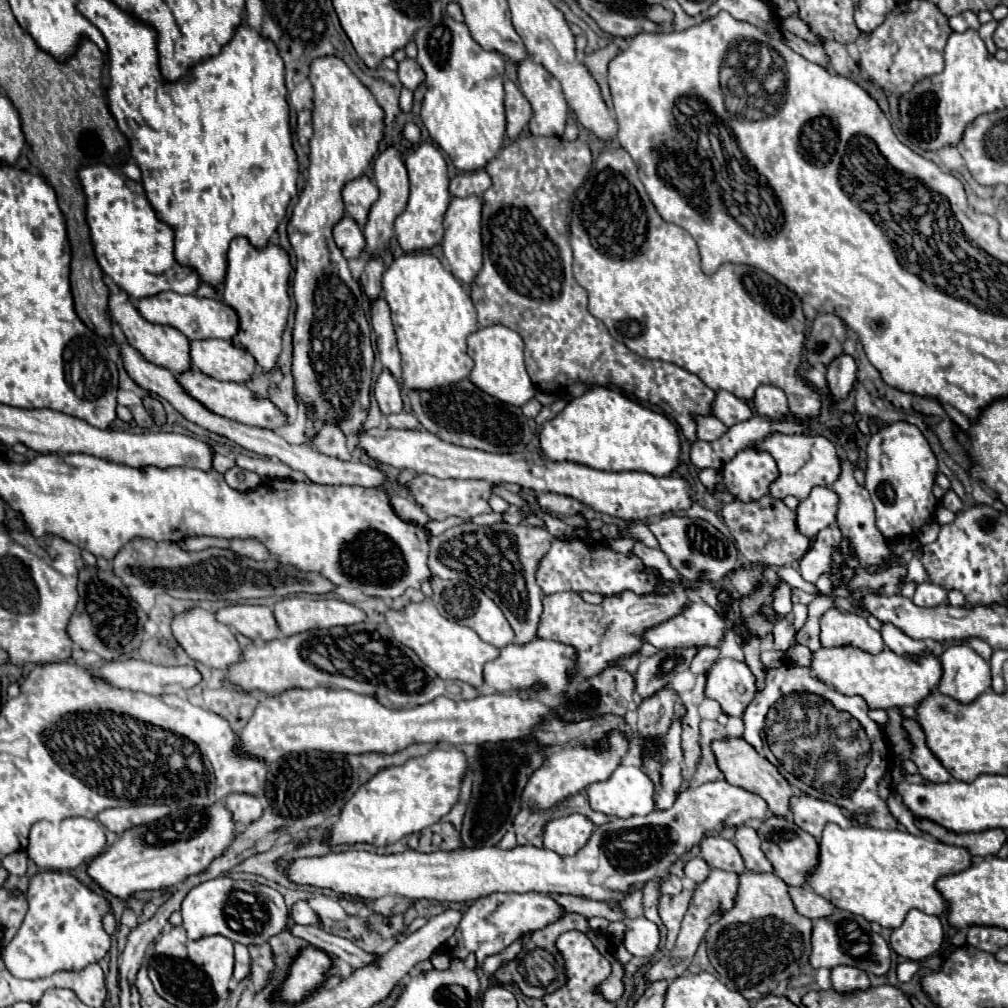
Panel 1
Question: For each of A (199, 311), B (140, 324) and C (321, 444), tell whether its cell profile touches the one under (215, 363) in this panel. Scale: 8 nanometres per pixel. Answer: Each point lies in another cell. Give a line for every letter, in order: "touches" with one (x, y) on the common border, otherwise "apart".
A: touches (211, 338)
B: touches (189, 354)
C: apart

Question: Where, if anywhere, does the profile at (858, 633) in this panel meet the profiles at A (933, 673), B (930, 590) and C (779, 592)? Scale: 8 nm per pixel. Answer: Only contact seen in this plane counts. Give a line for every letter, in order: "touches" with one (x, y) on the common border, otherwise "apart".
A: touches (854, 646)
B: apart
C: apart

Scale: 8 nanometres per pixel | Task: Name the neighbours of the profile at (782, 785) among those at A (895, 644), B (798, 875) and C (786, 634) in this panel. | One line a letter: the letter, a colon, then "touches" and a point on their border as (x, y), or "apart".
A: apart
B: touches (780, 816)
C: apart

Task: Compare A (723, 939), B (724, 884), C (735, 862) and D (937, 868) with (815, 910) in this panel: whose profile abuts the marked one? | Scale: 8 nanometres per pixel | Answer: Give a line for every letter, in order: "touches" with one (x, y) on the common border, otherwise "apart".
A: touches (795, 906)
B: apart
C: apart
D: touches (823, 897)

